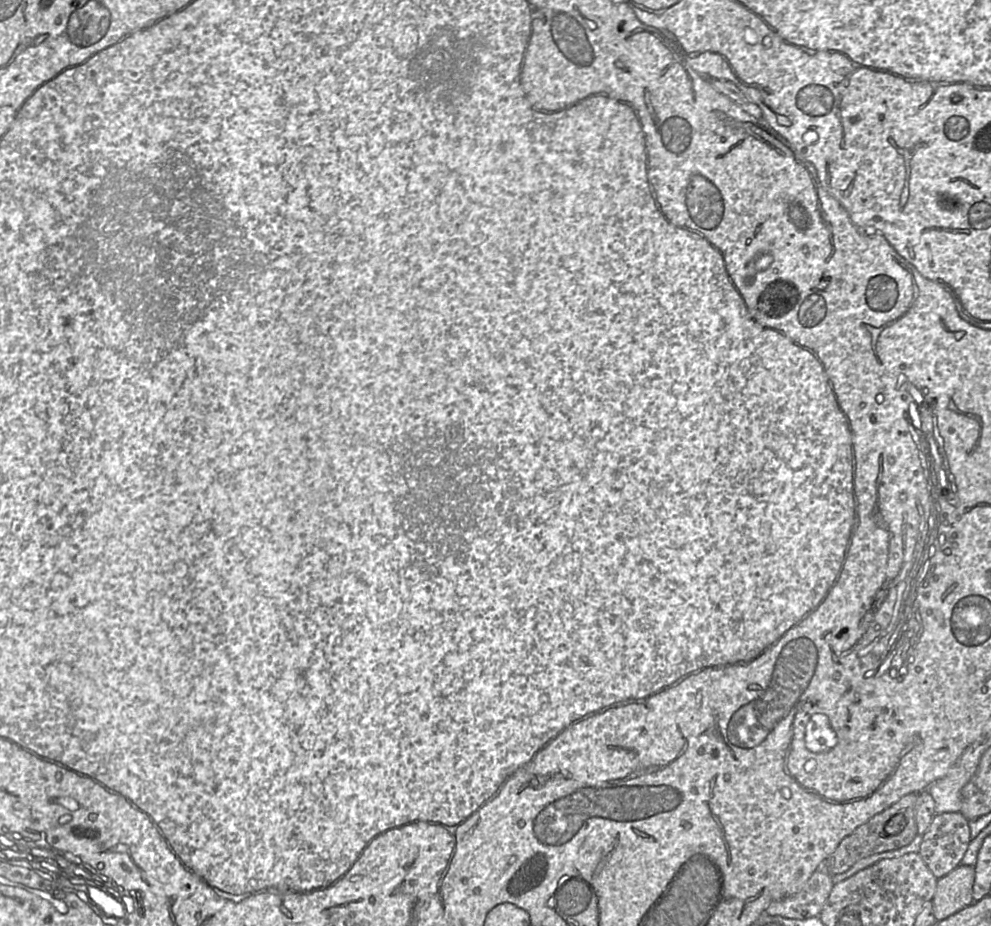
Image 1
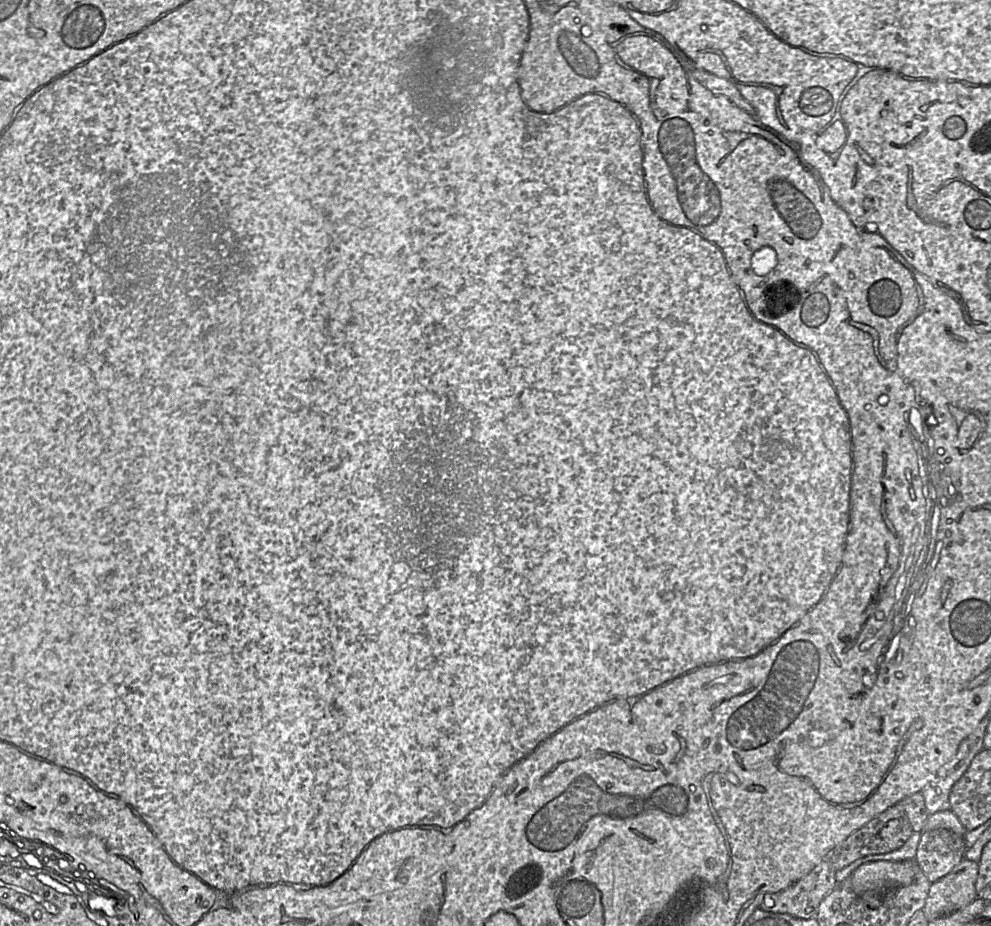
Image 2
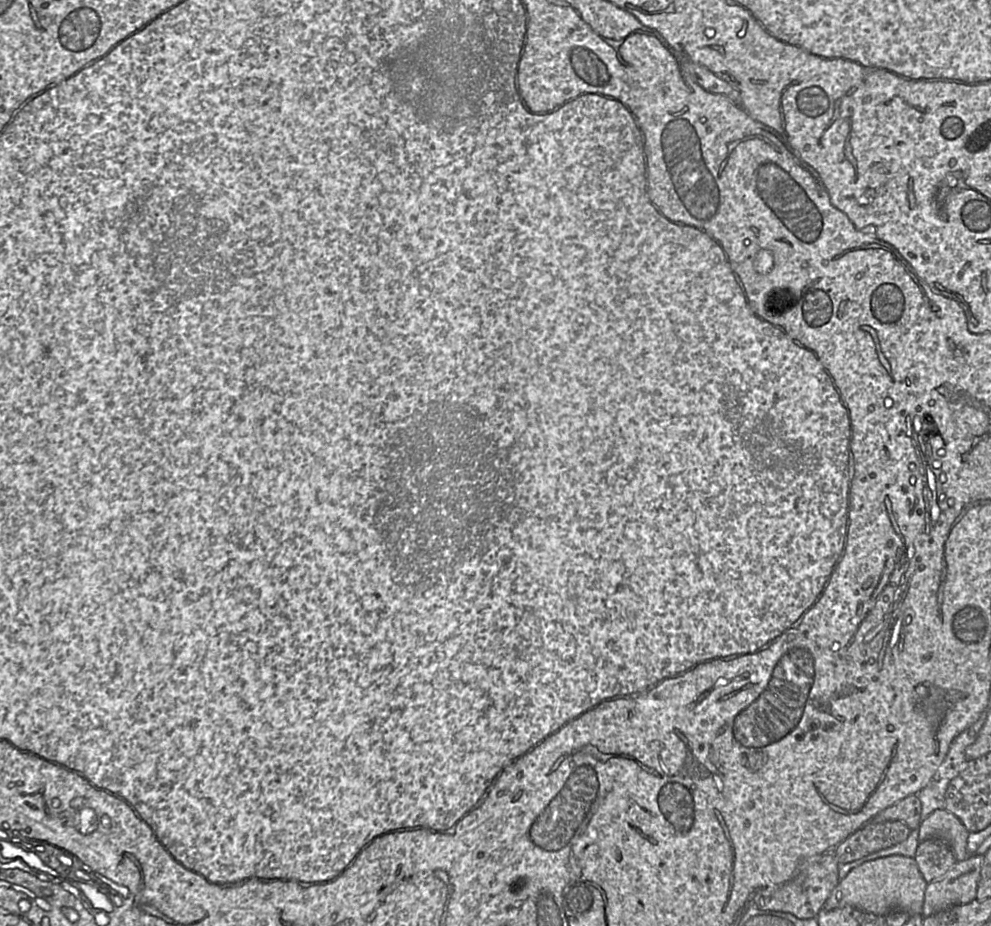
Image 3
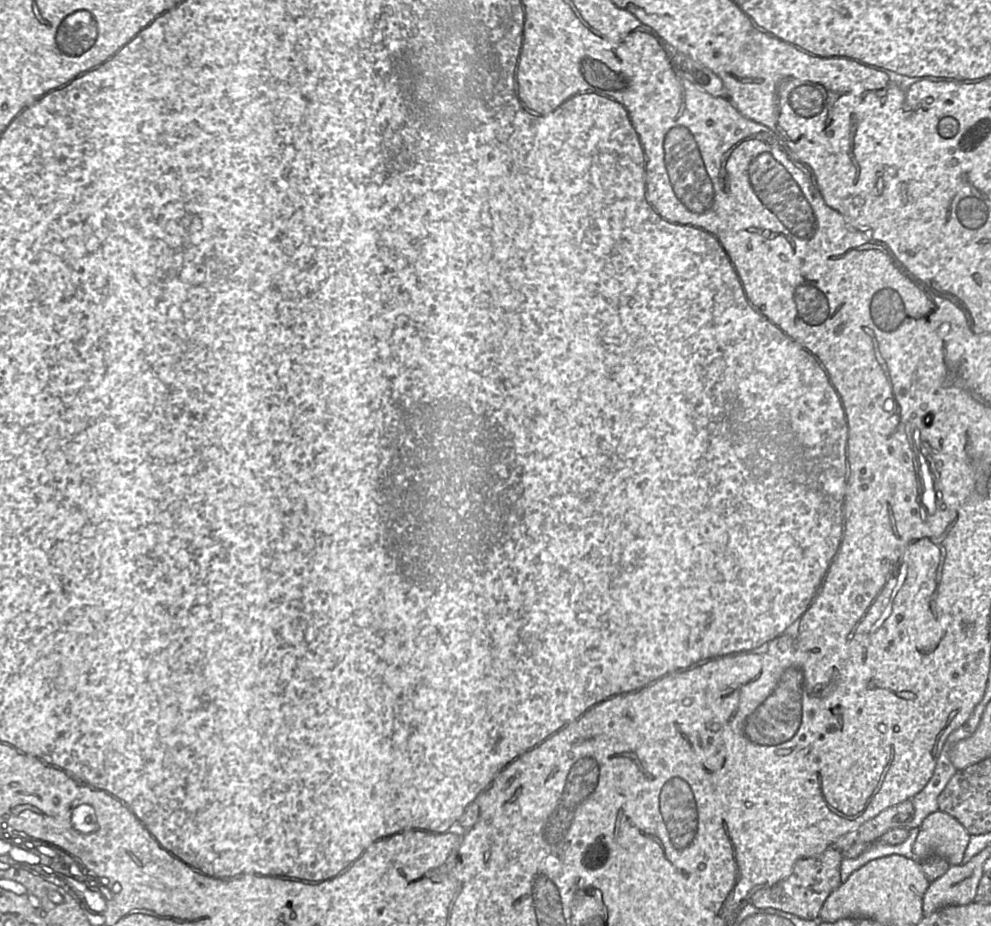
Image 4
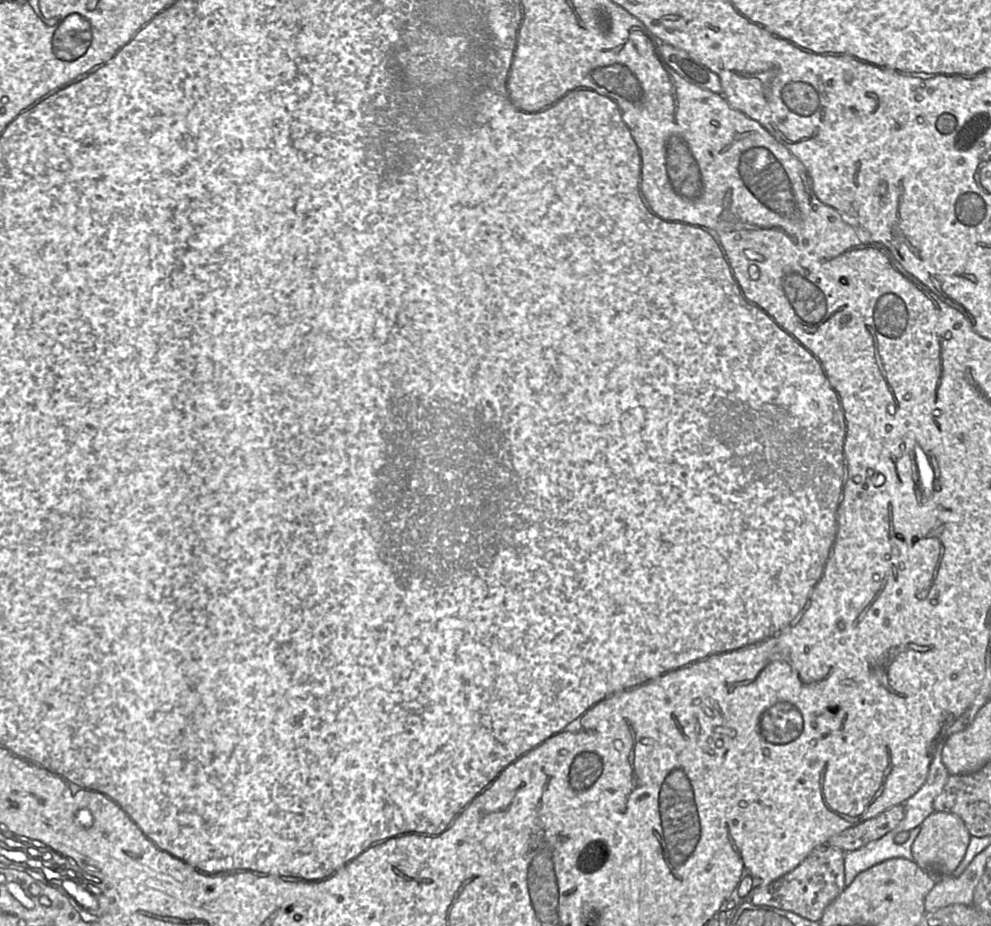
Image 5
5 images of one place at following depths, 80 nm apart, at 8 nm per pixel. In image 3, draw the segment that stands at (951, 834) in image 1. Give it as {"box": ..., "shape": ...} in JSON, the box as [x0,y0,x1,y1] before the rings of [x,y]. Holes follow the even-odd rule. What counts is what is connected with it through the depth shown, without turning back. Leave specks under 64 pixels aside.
{"box":[914,838,957,884],"shape":[[[940,838],[920,842],[914,860],[928,884],[942,877],[957,861],[949,845]]]}

